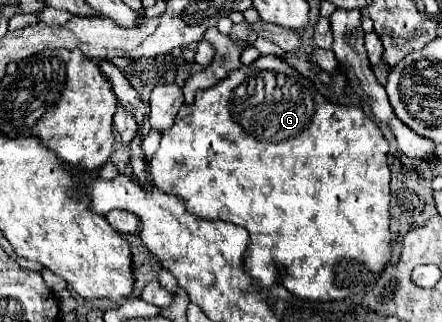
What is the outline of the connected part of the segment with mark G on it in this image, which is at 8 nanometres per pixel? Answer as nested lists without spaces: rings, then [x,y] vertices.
[[[265,55],[259,57],[253,65],[241,67],[231,71],[225,79],[221,79],[217,85],[197,91],[193,103],[183,103],[179,107],[179,113],[175,115],[173,127],[163,131],[161,145],[153,153],[149,161],[149,169],[153,175],[153,185],[169,195],[177,195],[183,199],[185,207],[189,213],[203,217],[207,221],[229,221],[239,227],[245,227],[249,231],[250,242],[247,253],[245,253],[245,272],[253,277],[259,285],[259,289],[265,289],[275,284],[279,277],[279,266],[287,269],[287,289],[295,293],[297,297],[303,297],[307,301],[337,301],[337,299],[363,299],[365,289],[377,279],[377,275],[383,271],[383,267],[389,263],[391,251],[393,251],[393,241],[389,233],[389,201],[391,201],[391,191],[389,191],[389,163],[387,163],[387,153],[389,153],[389,143],[385,141],[381,129],[359,109],[357,105],[339,105],[327,101],[315,85],[295,71],[291,65],[287,65],[285,59],[275,57],[275,55]]]

